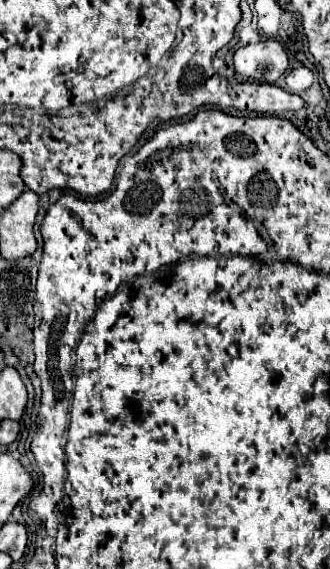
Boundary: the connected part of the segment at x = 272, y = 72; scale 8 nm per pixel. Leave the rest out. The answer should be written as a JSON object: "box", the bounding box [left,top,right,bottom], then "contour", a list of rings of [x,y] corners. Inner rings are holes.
{"box":[235,40,287,82],"contour":[[[265,40],[247,44],[235,52],[235,72],[241,80],[277,82],[287,70],[287,52],[281,42]]]}

